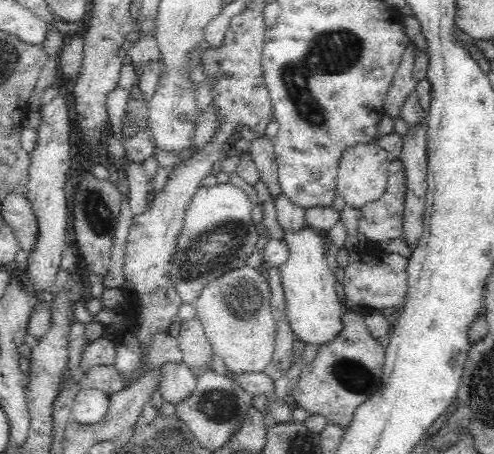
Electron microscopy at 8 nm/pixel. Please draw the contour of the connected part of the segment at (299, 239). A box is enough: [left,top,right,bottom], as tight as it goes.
[275,224,343,345]

